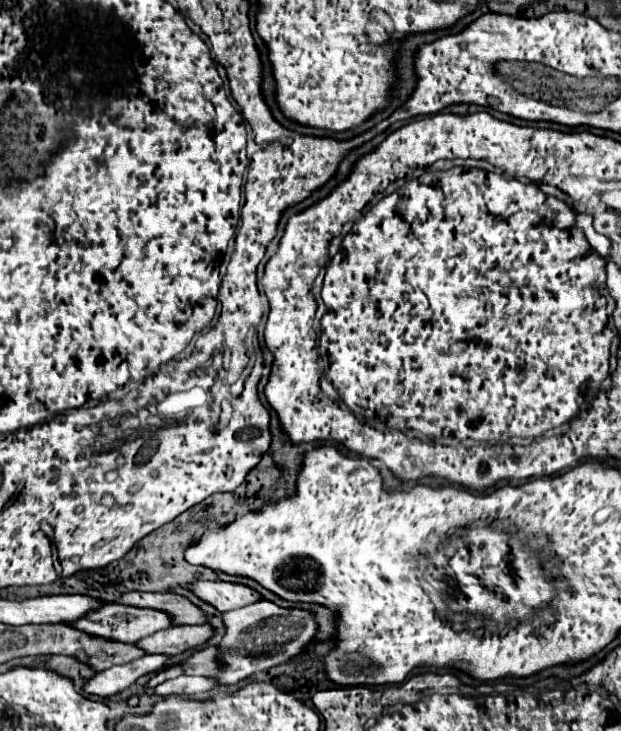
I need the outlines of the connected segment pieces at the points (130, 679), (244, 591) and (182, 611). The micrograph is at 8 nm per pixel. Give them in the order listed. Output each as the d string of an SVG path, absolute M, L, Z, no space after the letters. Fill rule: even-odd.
M150 654L150 656L142 656L142 658L136 658L128 664L122 664L122 666L112 666L108 670L102 670L102 672L96 672L86 684L84 684L84 690L88 694L96 694L96 696L112 696L120 690L124 690L126 686L134 684L140 676L146 676L146 674L152 674L152 672L158 672L164 668L168 656L162 656L162 654Z
M192 582L186 584L184 588L188 588L190 592L194 592L202 602L214 606L218 612L228 612L234 608L242 608L248 606L256 600L260 600L260 596L242 584L232 584L232 582Z
M128 592L128 594L120 596L118 604L166 612L174 626L202 624L206 620L206 616L200 608L190 604L184 596L172 594L172 592L162 592L162 594L160 592Z

